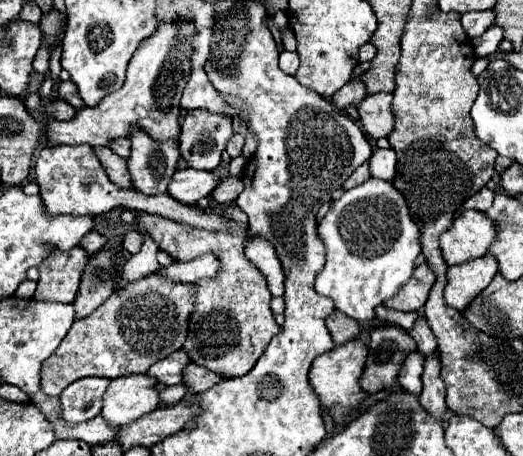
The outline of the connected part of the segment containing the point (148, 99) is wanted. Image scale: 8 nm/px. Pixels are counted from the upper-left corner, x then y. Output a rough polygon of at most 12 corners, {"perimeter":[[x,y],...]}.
{"perimeter":[[162,23],[124,87],[70,121],[52,145],[108,147],[130,125],[178,141],[192,23]]}

